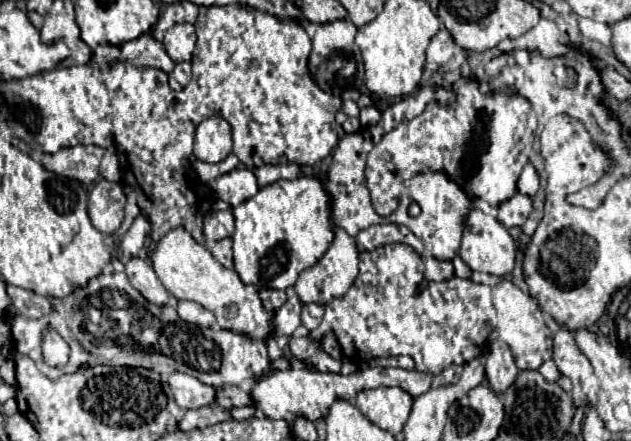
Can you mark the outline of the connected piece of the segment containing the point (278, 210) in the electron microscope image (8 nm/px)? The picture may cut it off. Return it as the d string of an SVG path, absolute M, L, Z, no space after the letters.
M298 177L294 181L282 179L262 187L252 199L234 207L234 271L242 283L282 291L292 287L298 275L312 267L334 239L330 201L320 181L314 177Z

